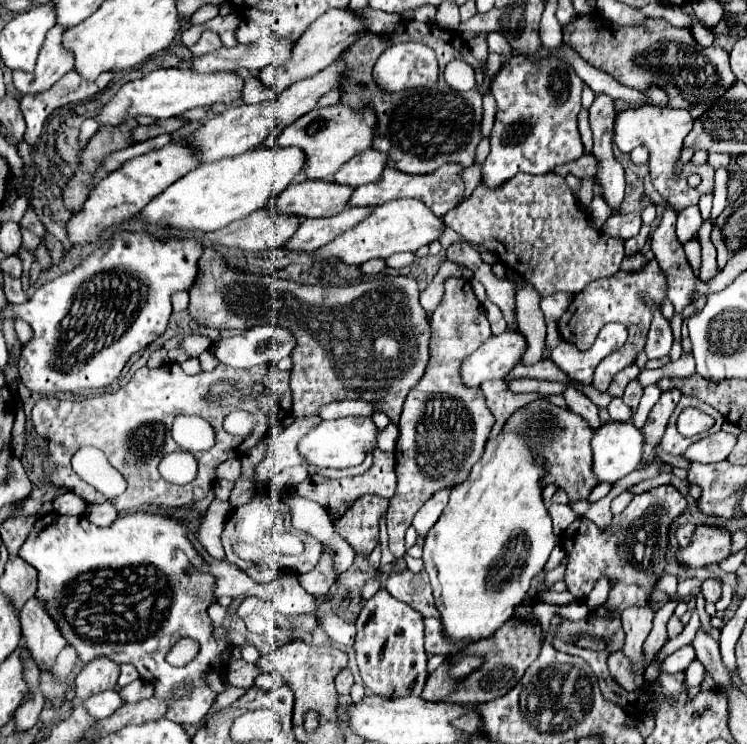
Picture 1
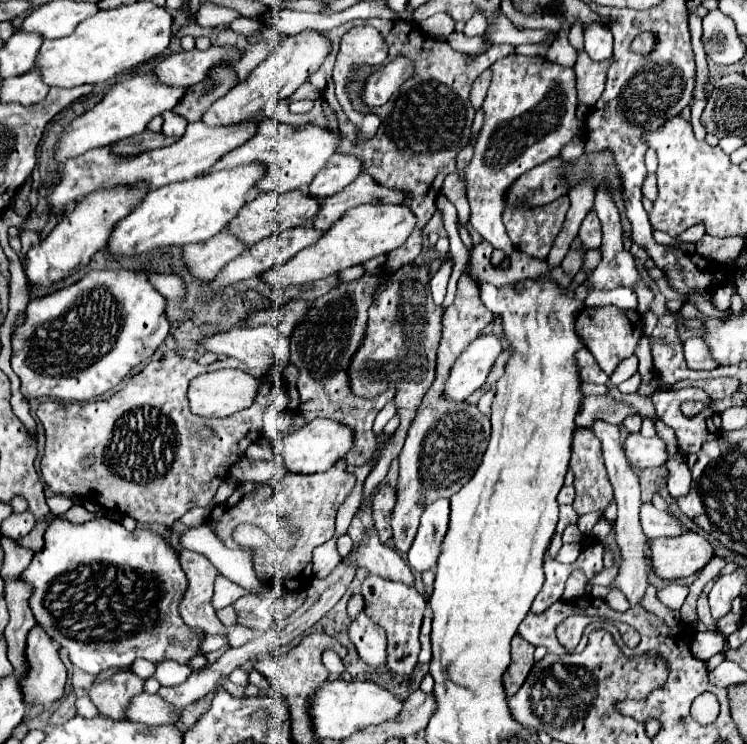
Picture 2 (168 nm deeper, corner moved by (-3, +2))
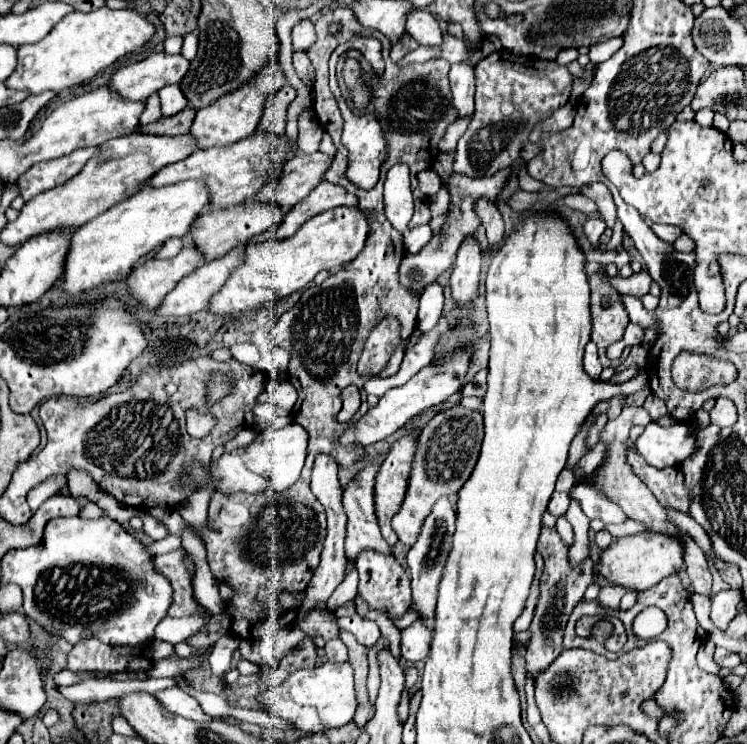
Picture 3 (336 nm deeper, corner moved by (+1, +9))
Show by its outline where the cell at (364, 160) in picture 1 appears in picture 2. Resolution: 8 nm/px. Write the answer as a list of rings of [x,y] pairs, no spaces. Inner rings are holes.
[[[332,155],[326,167],[322,167],[322,171],[318,171],[318,175],[312,179],[306,193],[314,199],[324,199],[342,191],[342,187],[346,187],[346,183],[352,183],[352,179],[356,179],[360,173],[362,163],[356,157]]]

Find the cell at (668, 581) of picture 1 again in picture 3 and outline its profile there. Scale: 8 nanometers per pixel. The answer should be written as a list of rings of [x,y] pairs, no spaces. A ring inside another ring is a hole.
[[[542,528],[540,540],[538,540],[538,552],[544,556],[544,574],[540,580],[540,602],[536,606],[536,614],[530,624],[532,638],[526,646],[526,670],[532,676],[536,676],[540,670],[552,664],[554,658],[562,652],[562,632],[564,632],[568,614],[572,612],[572,606],[582,600],[588,584],[602,580],[596,576],[592,560],[584,560],[578,568],[568,566],[568,546],[560,540],[556,530]]]

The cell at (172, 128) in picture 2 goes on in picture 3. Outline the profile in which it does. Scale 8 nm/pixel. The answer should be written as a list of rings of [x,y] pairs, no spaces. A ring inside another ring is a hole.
[[[176,84],[162,88],[162,92],[158,92],[158,96],[162,100],[162,112],[166,118],[182,112],[188,106],[188,100],[182,96],[182,92]]]

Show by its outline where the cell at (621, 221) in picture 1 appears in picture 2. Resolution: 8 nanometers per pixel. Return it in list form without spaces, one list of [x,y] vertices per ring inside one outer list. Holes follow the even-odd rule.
[[[648,174],[643,186],[642,186],[642,194],[651,202],[656,200],[658,196],[658,189],[657,189],[657,178],[655,174]]]

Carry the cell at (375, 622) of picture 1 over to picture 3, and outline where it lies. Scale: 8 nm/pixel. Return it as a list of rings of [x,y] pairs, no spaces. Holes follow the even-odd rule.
[[[360,552],[356,560],[356,570],[360,574],[360,584],[358,584],[358,594],[366,598],[366,602],[372,606],[372,610],[382,610],[384,606],[384,616],[394,624],[398,618],[402,618],[410,606],[412,606],[412,588],[410,588],[410,576],[406,570],[396,562],[394,556],[386,556],[380,552]]]

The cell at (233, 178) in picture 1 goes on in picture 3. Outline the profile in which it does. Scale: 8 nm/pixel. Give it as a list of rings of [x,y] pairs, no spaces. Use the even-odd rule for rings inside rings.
[[[198,180],[178,182],[162,188],[144,188],[132,198],[122,200],[114,208],[106,210],[102,216],[86,222],[72,236],[72,246],[62,276],[64,290],[70,294],[80,294],[82,290],[90,290],[102,282],[122,280],[128,276],[138,258],[162,246],[168,238],[186,238],[194,220],[202,212],[210,210],[208,198],[208,184]]]

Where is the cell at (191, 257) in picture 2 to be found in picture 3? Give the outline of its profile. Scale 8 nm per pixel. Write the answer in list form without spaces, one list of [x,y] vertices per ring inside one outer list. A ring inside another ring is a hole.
[[[186,242],[178,256],[170,260],[148,260],[136,266],[128,278],[128,286],[136,300],[146,308],[156,308],[168,292],[194,268],[202,266],[206,256],[192,242]]]

